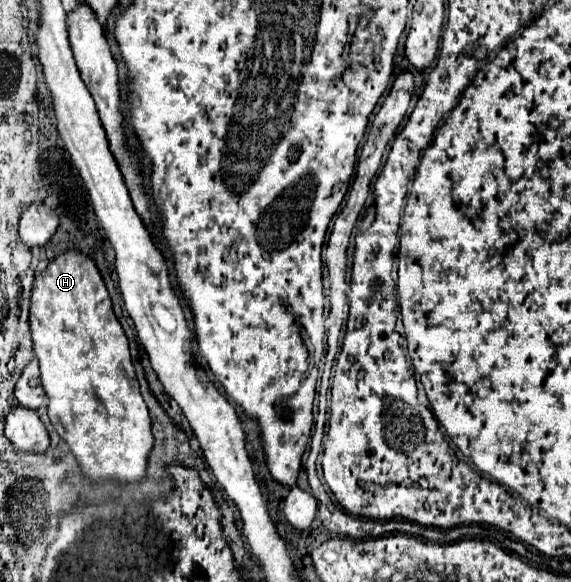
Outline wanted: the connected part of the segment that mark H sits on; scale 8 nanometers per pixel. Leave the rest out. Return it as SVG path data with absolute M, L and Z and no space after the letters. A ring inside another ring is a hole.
M70 250L50 260L42 274L32 282L28 322L34 354L40 362L42 386L48 396L48 418L80 462L84 478L118 478L120 482L138 482L146 472L146 460L154 444L152 422L138 390L128 338L112 310L108 290L94 260L80 250Z

